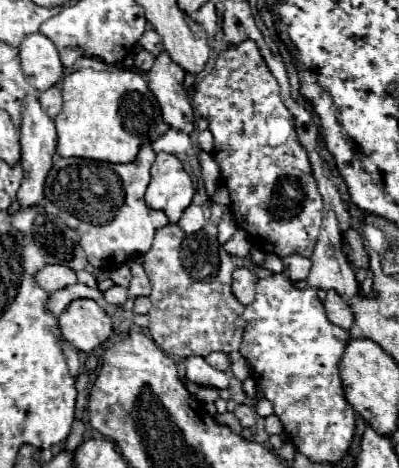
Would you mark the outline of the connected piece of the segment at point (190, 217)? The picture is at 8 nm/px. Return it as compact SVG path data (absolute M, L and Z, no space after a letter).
M189 205L183 211L183 217L179 219L179 227L185 233L197 233L197 231L203 229L203 225L205 225L205 217L203 217L201 207L197 207L197 205Z

